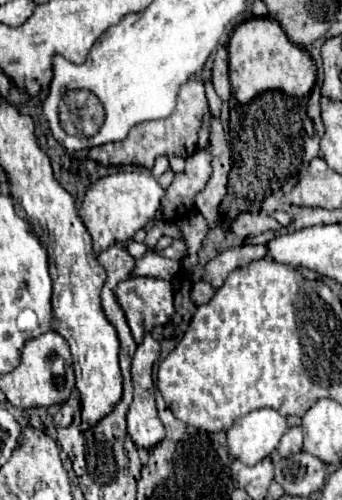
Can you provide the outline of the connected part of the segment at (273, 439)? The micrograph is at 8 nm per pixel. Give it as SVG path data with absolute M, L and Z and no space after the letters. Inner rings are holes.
M252 410L250 414L238 418L226 432L230 454L248 466L254 466L276 450L286 430L286 418L276 410Z

